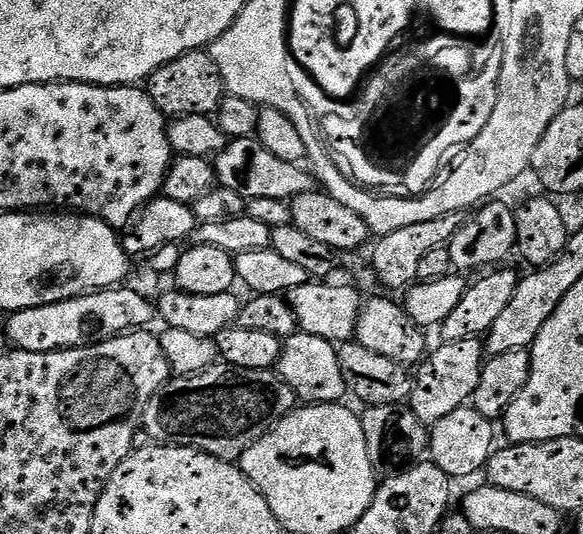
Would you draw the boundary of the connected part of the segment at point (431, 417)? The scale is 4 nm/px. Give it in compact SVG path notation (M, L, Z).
M479 337L461 341L444 341L433 353L431 350L414 373L410 398L410 407L414 415L418 415L418 419L422 419L424 425L431 427L446 419L450 411L465 408L471 402L474 391L478 387L485 357L486 349Z

